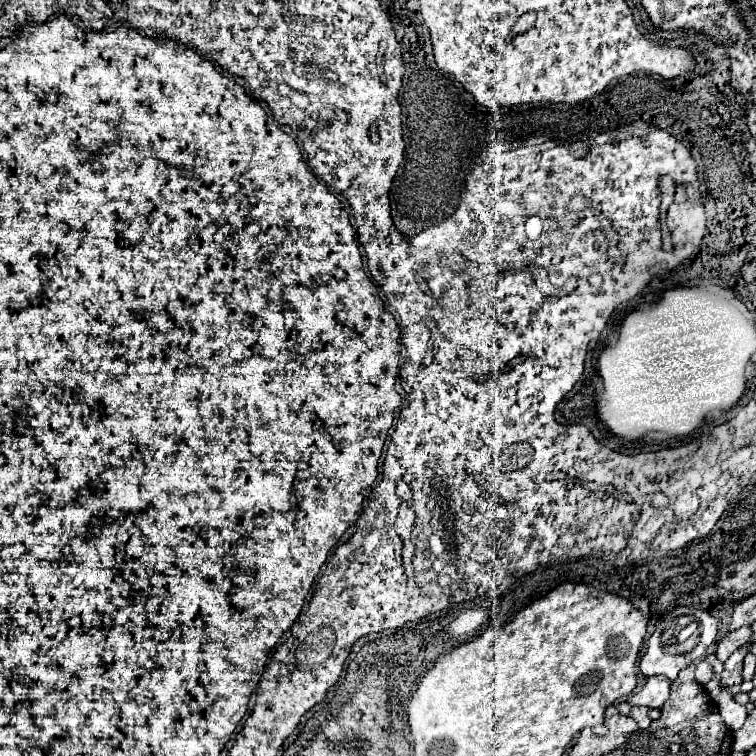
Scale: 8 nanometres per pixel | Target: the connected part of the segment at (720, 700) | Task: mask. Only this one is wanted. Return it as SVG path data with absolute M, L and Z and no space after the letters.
M728 690L720 692L720 696L716 698L716 704L718 704L718 712L724 718L728 728L732 728L732 730L742 728L742 724L744 724L744 720L748 716L746 706L738 704Z

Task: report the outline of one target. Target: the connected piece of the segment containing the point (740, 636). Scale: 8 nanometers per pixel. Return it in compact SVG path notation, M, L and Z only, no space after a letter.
M742 626L742 628L738 628L738 630L726 634L726 636L718 642L716 658L718 658L720 662L726 662L726 660L732 656L734 650L738 650L740 646L744 646L744 644L750 640L750 636L752 636L750 626Z

